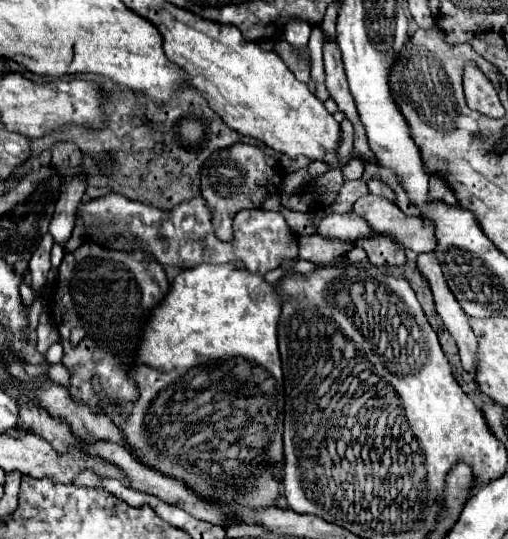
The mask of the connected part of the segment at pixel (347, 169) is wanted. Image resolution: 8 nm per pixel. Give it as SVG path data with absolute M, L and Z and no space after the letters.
M351 157L351 161L343 167L343 177L345 181L359 179L363 175L363 161L359 157Z

